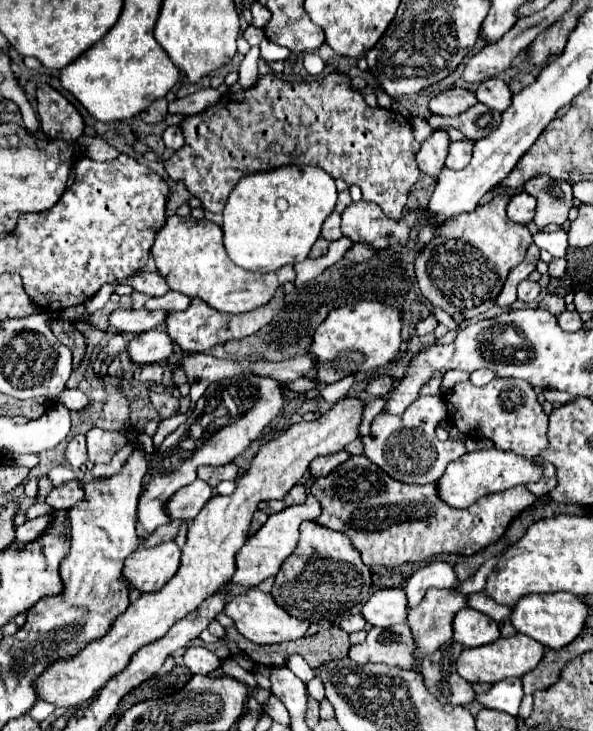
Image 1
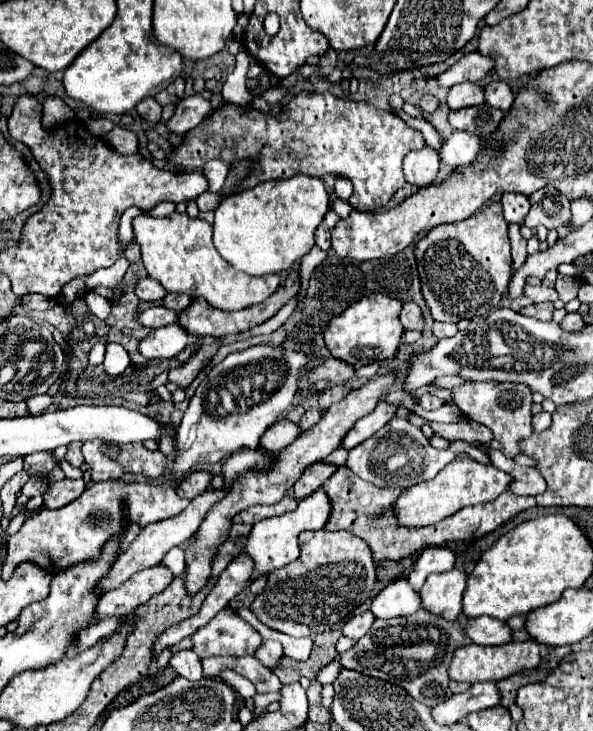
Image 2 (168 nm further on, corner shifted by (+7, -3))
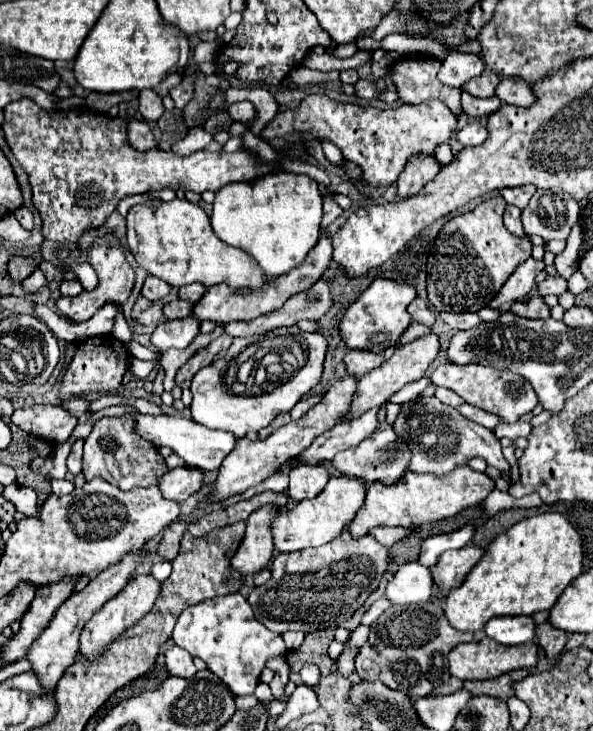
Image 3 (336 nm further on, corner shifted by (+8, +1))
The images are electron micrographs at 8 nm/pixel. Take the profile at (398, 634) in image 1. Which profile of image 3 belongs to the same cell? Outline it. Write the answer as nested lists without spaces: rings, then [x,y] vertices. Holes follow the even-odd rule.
[[[430,597],[420,605],[392,605],[370,627],[366,645],[360,647],[354,665],[364,681],[384,681],[388,687],[408,693],[412,699],[430,695],[436,687],[442,687],[448,679],[448,653],[468,641],[480,641],[482,631],[464,633],[456,631],[444,615],[444,599]]]

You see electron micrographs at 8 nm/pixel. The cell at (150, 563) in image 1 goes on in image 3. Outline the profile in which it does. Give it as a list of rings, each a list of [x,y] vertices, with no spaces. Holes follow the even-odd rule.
[[[136,575],[136,577],[132,577],[126,583],[126,587],[116,597],[106,601],[104,607],[98,609],[92,615],[92,619],[84,625],[82,635],[80,635],[80,651],[86,657],[96,657],[98,653],[102,653],[104,647],[110,641],[114,641],[124,629],[130,627],[130,623],[136,623],[138,619],[142,619],[152,609],[152,605],[156,603],[156,599],[160,595],[160,589],[162,589],[162,583],[158,579],[154,579],[152,575]]]

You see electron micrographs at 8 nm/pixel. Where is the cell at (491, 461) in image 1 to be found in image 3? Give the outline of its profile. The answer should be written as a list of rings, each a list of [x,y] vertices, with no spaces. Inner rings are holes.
[[[458,465],[456,469],[452,469],[450,473],[446,473],[442,477],[410,471],[410,475],[406,475],[404,479],[400,479],[400,483],[396,483],[392,487],[380,487],[380,483],[374,483],[366,491],[366,501],[360,507],[360,511],[356,513],[348,531],[352,533],[352,537],[362,537],[372,527],[380,527],[380,525],[420,527],[424,523],[448,519],[466,507],[480,505],[494,487],[496,485],[494,485],[492,477],[488,477],[486,473],[472,471],[466,465]]]

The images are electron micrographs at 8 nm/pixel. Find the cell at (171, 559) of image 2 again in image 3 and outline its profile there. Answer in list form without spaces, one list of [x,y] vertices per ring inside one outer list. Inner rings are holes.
[[[162,561],[162,563],[158,563],[158,565],[152,567],[150,575],[154,575],[158,581],[166,581],[168,575],[170,575],[170,571],[172,571],[172,563],[170,561]]]

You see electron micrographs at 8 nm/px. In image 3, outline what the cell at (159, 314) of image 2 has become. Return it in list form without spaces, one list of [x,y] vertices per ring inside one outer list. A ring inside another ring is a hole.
[[[182,299],[166,303],[164,309],[162,309],[166,319],[182,319],[182,317],[188,317],[190,311],[192,311],[192,303],[190,301],[182,301]]]

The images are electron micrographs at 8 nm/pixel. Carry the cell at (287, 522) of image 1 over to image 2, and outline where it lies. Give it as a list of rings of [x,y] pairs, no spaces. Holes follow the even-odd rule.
[[[319,489],[313,495],[299,501],[295,511],[291,511],[287,515],[281,515],[281,517],[271,517],[271,519],[255,523],[251,533],[249,533],[247,545],[243,549],[249,557],[253,557],[255,573],[257,575],[269,575],[273,569],[285,567],[287,563],[295,561],[301,555],[301,551],[299,551],[299,533],[303,533],[307,529],[323,529],[325,523],[329,521],[329,511],[331,511],[329,495],[325,495],[325,491]]]

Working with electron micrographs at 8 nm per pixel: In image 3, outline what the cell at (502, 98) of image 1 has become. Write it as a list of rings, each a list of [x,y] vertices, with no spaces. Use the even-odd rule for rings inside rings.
[[[512,77],[500,81],[500,85],[496,87],[496,95],[502,99],[502,103],[510,103],[518,107],[528,107],[532,105],[534,99],[530,85],[524,83],[522,79],[512,79]]]

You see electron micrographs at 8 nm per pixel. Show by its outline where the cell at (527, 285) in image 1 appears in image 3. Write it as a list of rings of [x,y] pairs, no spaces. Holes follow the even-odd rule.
[[[548,277],[546,281],[542,281],[540,285],[538,285],[538,293],[542,295],[542,297],[546,297],[546,295],[550,295],[550,293],[554,293],[554,295],[560,295],[560,293],[564,293],[566,291],[566,281],[562,279],[562,277]]]

